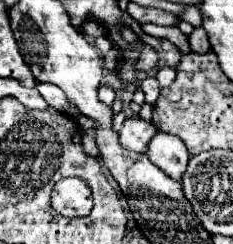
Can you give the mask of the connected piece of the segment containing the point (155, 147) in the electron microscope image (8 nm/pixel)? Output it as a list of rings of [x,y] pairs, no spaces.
[[[158,131],[152,137],[152,143],[148,145],[146,155],[156,167],[160,167],[172,179],[182,177],[190,159],[190,153],[184,147],[184,143],[174,135],[164,135],[162,131]]]

